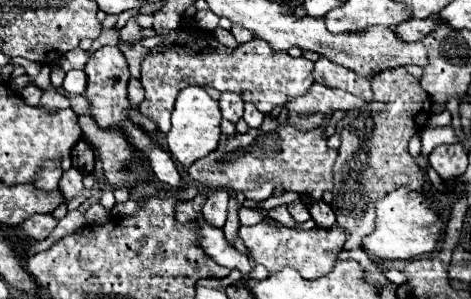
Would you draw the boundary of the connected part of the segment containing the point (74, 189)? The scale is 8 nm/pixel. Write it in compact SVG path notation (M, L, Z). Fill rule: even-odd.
M70 168L68 172L62 174L62 180L60 180L58 190L60 190L62 196L64 196L64 202L70 202L72 198L76 198L78 194L84 192L84 186L82 186L82 174L78 174L78 170Z

